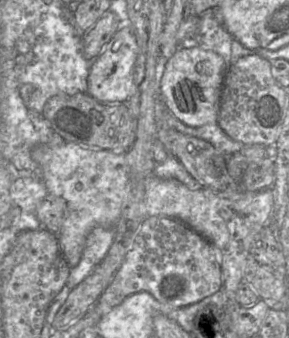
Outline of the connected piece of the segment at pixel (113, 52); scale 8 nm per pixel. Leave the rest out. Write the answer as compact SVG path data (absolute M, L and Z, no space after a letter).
M131 26L118 28L98 57L89 63L87 93L106 104L125 103L134 93L134 67L138 45Z

